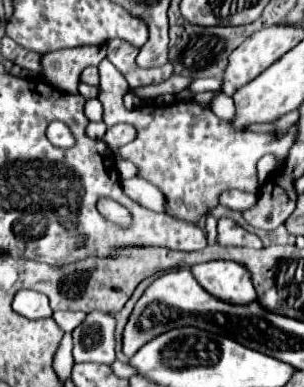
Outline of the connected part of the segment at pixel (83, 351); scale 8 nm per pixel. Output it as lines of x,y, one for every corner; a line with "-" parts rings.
88,313
84,321
72,331
74,337
74,361
96,361
114,363
116,359
116,339
114,339
116,319
112,313

